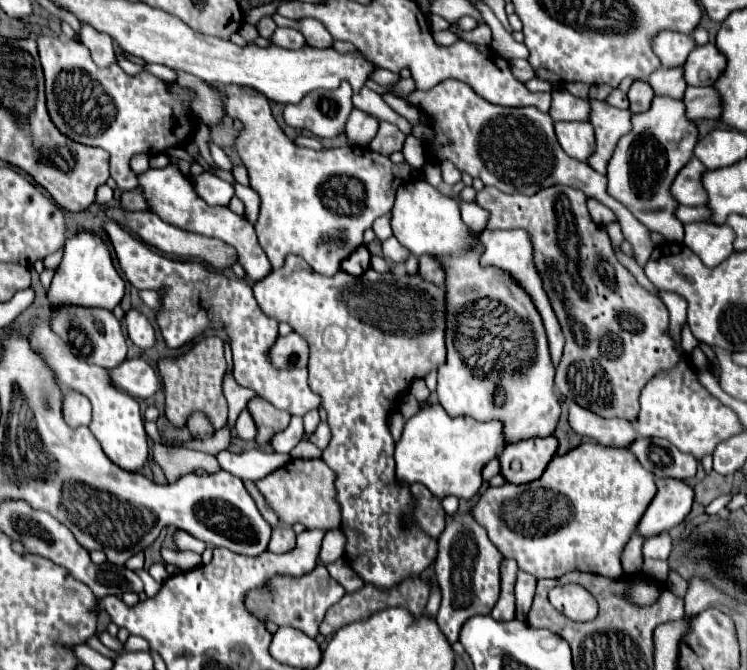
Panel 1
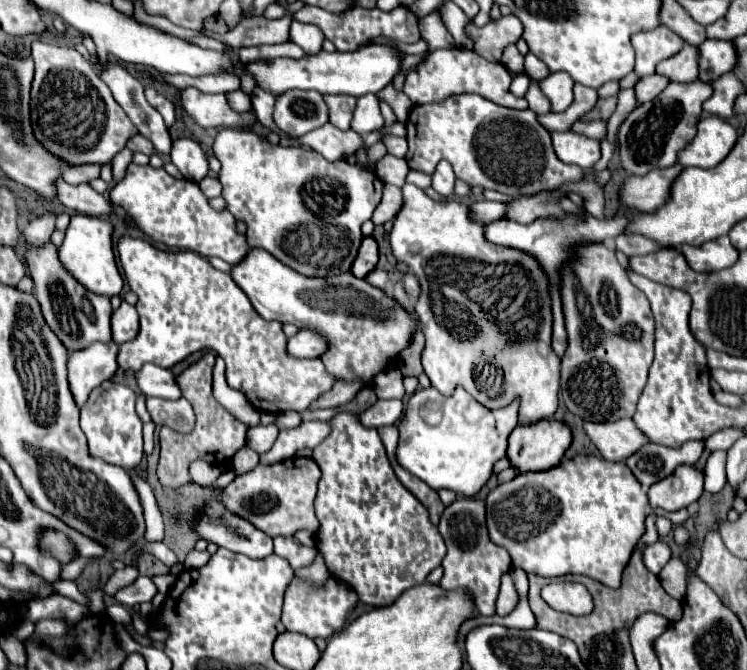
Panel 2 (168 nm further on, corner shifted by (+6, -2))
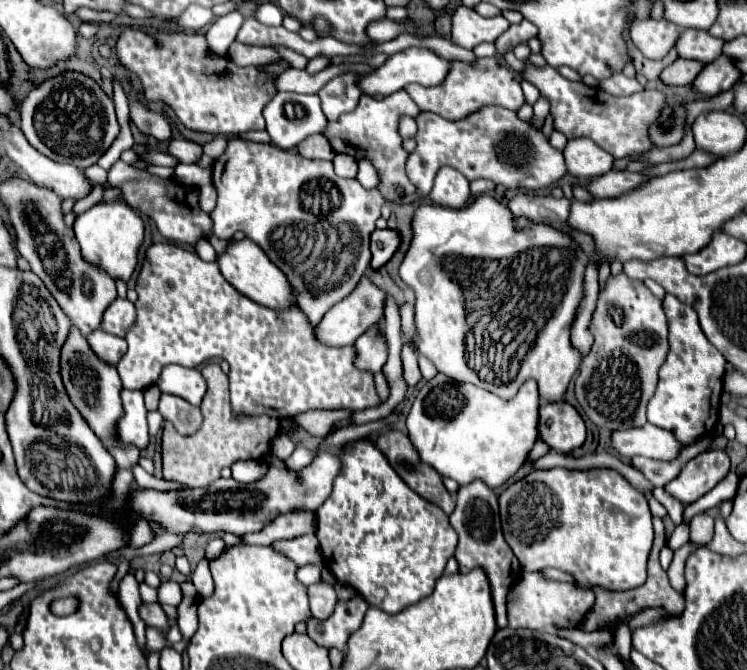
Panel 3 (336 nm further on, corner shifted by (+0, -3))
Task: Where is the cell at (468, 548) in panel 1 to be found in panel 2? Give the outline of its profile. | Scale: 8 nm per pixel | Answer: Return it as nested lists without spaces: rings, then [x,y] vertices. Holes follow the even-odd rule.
[[[459,497],[449,507],[445,507],[439,531],[447,545],[447,555],[443,559],[443,589],[473,589],[473,599],[479,615],[493,615],[495,601],[499,593],[501,575],[511,569],[509,553],[489,539],[485,523],[485,503],[473,497]]]

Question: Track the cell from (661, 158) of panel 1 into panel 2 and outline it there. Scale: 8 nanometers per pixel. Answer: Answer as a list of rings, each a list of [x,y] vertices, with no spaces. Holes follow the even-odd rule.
[[[671,81],[667,89],[649,103],[639,105],[629,113],[619,129],[621,143],[621,167],[629,175],[645,175],[651,169],[663,169],[677,163],[679,149],[685,147],[695,133],[695,125],[701,115],[701,105],[713,93],[713,85],[705,81],[677,83]]]

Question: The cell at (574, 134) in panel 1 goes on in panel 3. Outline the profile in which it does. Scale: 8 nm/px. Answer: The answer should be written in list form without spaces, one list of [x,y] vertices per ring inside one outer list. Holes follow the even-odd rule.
[[[573,138],[567,142],[565,150],[565,164],[567,170],[577,176],[601,176],[611,170],[613,166],[613,156],[605,150],[601,150],[595,142],[589,142],[589,138]]]

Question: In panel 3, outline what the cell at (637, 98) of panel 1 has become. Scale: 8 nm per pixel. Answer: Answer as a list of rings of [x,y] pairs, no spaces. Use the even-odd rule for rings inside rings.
[[[677,58],[671,66],[667,66],[667,68],[661,72],[659,80],[661,80],[665,86],[687,86],[689,82],[695,80],[695,76],[699,74],[701,68],[703,68],[701,62]]]

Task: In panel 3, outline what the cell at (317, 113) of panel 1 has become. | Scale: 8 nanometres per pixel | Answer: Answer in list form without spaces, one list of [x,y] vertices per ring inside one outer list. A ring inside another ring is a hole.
[[[277,92],[275,98],[265,106],[263,118],[267,122],[267,132],[271,142],[283,150],[295,148],[299,142],[313,134],[323,134],[327,126],[327,118],[321,110],[321,102],[317,94],[295,94],[295,92]]]

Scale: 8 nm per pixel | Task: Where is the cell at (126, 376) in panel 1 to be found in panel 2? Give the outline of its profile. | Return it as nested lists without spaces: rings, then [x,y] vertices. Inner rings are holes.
[[[153,363],[143,365],[143,369],[135,375],[135,379],[137,379],[139,391],[145,393],[147,397],[161,397],[161,399],[181,397],[181,389],[175,381],[173,371],[163,369],[159,365],[153,365]]]

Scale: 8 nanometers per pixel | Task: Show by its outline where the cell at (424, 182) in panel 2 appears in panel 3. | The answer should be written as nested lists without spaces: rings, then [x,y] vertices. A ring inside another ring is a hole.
[[[399,90],[397,94],[385,96],[381,100],[363,94],[359,100],[359,106],[353,112],[343,114],[337,122],[329,122],[329,126],[325,130],[325,136],[335,152],[349,154],[353,158],[367,156],[373,162],[373,166],[377,168],[377,172],[381,176],[379,190],[385,196],[385,200],[397,200],[395,184],[401,184],[405,188],[405,194],[421,196],[421,192],[407,180],[407,174],[405,174],[407,152],[401,148],[401,138],[397,134],[399,116],[403,116],[403,114],[407,114],[411,118],[417,118],[417,114],[419,114],[417,104],[409,98],[409,94],[405,90]]]

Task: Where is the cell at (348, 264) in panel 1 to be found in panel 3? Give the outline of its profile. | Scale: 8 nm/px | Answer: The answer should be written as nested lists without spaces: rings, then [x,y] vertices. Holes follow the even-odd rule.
[[[375,230],[371,236],[371,268],[381,268],[397,250],[399,246],[399,234],[393,230]]]

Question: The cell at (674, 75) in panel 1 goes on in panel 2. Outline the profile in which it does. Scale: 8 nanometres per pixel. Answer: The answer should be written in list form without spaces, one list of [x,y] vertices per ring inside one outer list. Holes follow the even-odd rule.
[[[685,43],[679,53],[657,65],[657,73],[663,73],[665,77],[671,77],[671,81],[679,83],[695,81],[699,75],[699,47]]]

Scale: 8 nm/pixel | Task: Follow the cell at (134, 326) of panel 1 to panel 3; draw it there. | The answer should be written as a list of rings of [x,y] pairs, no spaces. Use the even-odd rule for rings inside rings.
[[[117,298],[117,300],[113,300],[111,306],[105,310],[103,322],[101,322],[101,330],[125,338],[125,334],[127,334],[129,328],[133,326],[135,318],[137,318],[135,304],[129,302],[127,298],[125,298],[125,300]]]

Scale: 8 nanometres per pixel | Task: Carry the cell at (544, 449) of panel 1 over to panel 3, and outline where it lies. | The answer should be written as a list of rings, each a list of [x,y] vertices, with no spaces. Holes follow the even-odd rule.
[[[543,404],[539,408],[539,438],[555,452],[571,454],[585,442],[585,424],[579,412],[567,404]]]

